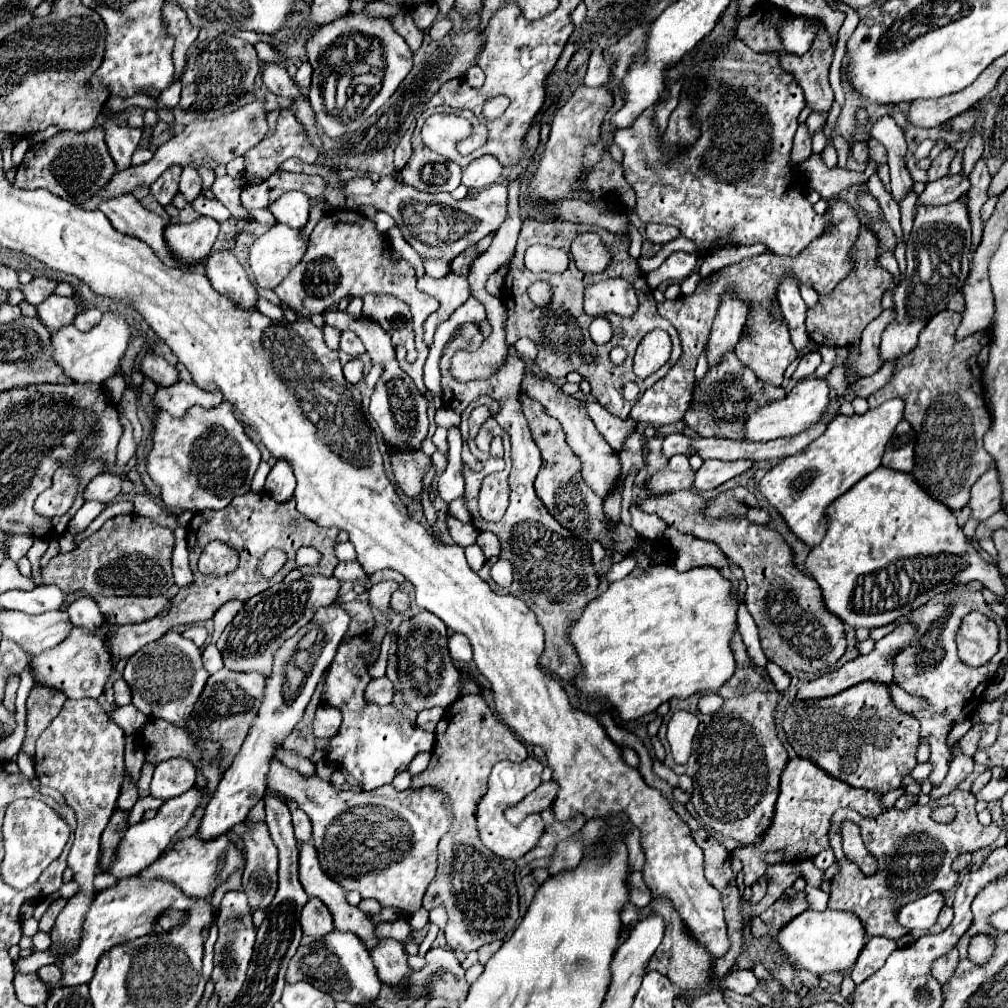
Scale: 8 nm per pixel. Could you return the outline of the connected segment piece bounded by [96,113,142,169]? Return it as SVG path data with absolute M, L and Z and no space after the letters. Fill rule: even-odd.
M104 113L98 117L96 125L104 127L104 131L106 131L106 145L110 149L110 155L112 155L116 167L128 169L132 153L142 139L142 131L132 129L128 125L116 125L112 119L108 119L108 117L104 119Z

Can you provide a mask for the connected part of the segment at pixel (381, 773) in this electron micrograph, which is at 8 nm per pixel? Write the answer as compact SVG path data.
M364 635L352 637L338 647L338 653L326 675L322 703L338 707L344 715L342 727L330 745L334 757L340 759L342 767L346 767L346 771L354 775L354 779L358 779L366 791L370 791L390 783L396 773L406 771L416 753L432 751L434 733L412 727L408 719L394 707L376 707L364 701L362 693L370 681L366 655L368 643Z

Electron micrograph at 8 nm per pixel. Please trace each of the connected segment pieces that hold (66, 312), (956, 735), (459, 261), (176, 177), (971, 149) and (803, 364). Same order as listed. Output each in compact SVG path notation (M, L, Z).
M50 295L44 303L38 305L38 317L40 321L54 333L60 327L66 327L72 323L72 319L78 313L78 297L60 297L60 295Z
M970 718L956 724L952 731L948 734L947 737L947 745L951 748L954 743L959 741L971 728L972 723L970 722Z
M478 245L468 247L462 255L458 255L458 257L450 263L450 267L452 267L452 271L456 271L456 275L468 275L468 273L470 273L470 265L472 265L472 261L480 257L480 253L478 253L476 247L478 247Z
M170 167L168 171L164 171L160 175L160 179L156 179L156 183L152 183L150 193L156 197L156 201L164 207L172 201L174 193L178 191L178 181L180 181L180 173L182 167Z
M974 135L970 139L970 143L966 145L964 149L964 157L962 157L962 175L970 175L972 167L976 165L976 161L980 159L982 155L982 149L984 149L984 141L980 135Z
M808 353L808 355L804 355L804 357L799 360L792 378L799 381L809 377L821 363L822 357L820 357L820 353Z

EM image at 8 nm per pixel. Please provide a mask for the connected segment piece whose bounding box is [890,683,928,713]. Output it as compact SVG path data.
M895 683L890 685L890 692L895 705L907 713L922 710L928 705L925 698L911 696Z

